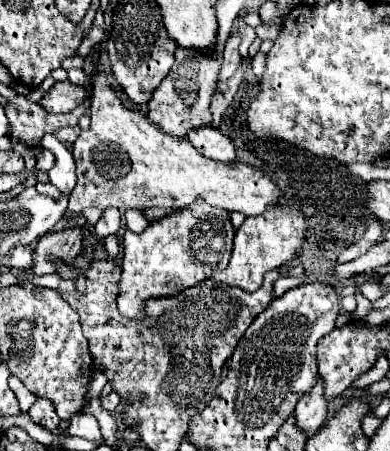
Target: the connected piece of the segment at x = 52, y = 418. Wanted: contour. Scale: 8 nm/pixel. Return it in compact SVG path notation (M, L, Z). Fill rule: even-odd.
M36 399L28 415L36 425L44 427L46 431L56 433L56 435L68 435L68 431L62 431L58 427L58 415L52 411L52 403L48 403L48 399Z

